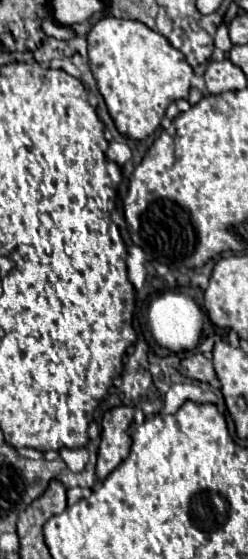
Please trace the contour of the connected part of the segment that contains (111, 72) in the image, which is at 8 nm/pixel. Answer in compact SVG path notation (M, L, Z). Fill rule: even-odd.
M100 19L88 33L88 57L98 89L106 101L108 113L118 131L130 139L152 135L166 107L176 99L188 99L194 77L186 57L168 43L168 39L140 21Z

